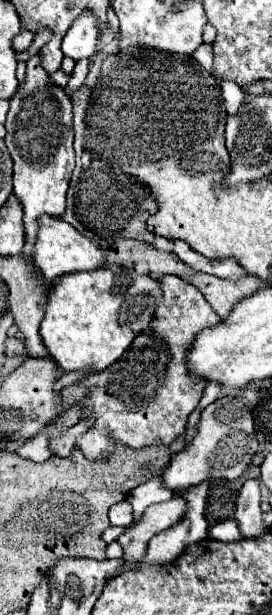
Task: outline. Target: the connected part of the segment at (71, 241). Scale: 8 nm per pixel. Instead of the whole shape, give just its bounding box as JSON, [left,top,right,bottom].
[34,215,106,283]

